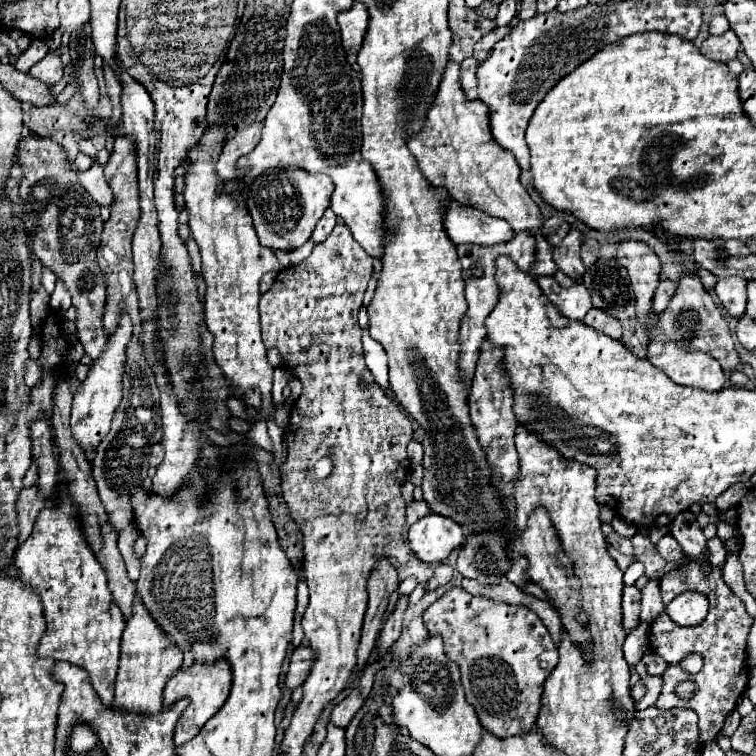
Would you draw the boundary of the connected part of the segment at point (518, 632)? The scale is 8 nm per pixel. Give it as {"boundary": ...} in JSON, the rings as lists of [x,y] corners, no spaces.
{"boundary":[[[461,587],[449,589],[443,597],[439,597],[423,613],[423,621],[431,635],[439,635],[443,639],[447,657],[459,665],[465,697],[475,707],[481,725],[497,737],[511,737],[531,731],[541,707],[543,681],[553,671],[553,665],[557,665],[557,647],[543,621],[523,605],[509,605],[485,597],[473,597]]]}

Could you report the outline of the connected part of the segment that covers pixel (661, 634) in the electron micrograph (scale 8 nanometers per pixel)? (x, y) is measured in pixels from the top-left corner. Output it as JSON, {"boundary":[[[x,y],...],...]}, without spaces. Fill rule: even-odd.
{"boundary":[[[689,561],[685,567],[665,573],[659,581],[659,587],[661,587],[661,599],[665,605],[669,601],[673,601],[681,591],[697,591],[697,593],[707,595],[707,599],[709,599],[709,613],[699,625],[681,627],[665,611],[651,623],[651,649],[655,653],[659,653],[669,663],[667,671],[661,677],[663,689],[661,689],[661,695],[655,705],[659,709],[689,707],[689,709],[697,711],[701,741],[707,743],[717,737],[717,733],[723,727],[725,717],[737,707],[737,701],[747,687],[745,647],[747,647],[747,633],[751,629],[753,619],[747,615],[745,605],[725,585],[725,581],[721,577],[721,569],[717,569],[717,567],[713,567],[713,577],[701,577],[701,569],[697,569],[697,565],[693,565],[693,561]],[[687,653],[701,653],[703,655],[705,663],[703,663],[701,673],[689,675],[677,667],[677,663]],[[687,679],[695,679],[697,691],[691,699],[685,701],[685,705],[679,705],[679,695],[675,693],[675,689],[679,683],[683,683]]]}

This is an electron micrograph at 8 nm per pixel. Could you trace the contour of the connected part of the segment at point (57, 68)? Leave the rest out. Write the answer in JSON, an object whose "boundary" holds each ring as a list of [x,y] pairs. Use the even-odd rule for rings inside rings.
{"boundary":[[[47,53],[45,59],[41,59],[39,63],[35,63],[31,69],[29,69],[29,75],[43,81],[45,85],[55,85],[63,79],[63,65],[61,65],[61,59],[55,55],[55,53]]]}

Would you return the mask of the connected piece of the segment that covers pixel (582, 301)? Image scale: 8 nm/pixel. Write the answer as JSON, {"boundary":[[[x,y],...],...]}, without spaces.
{"boundary":[[[547,275],[537,277],[537,283],[541,285],[541,289],[549,297],[549,301],[553,301],[559,307],[559,311],[569,319],[583,321],[585,313],[593,307],[589,291],[583,285],[561,287],[553,277],[547,277]]]}

